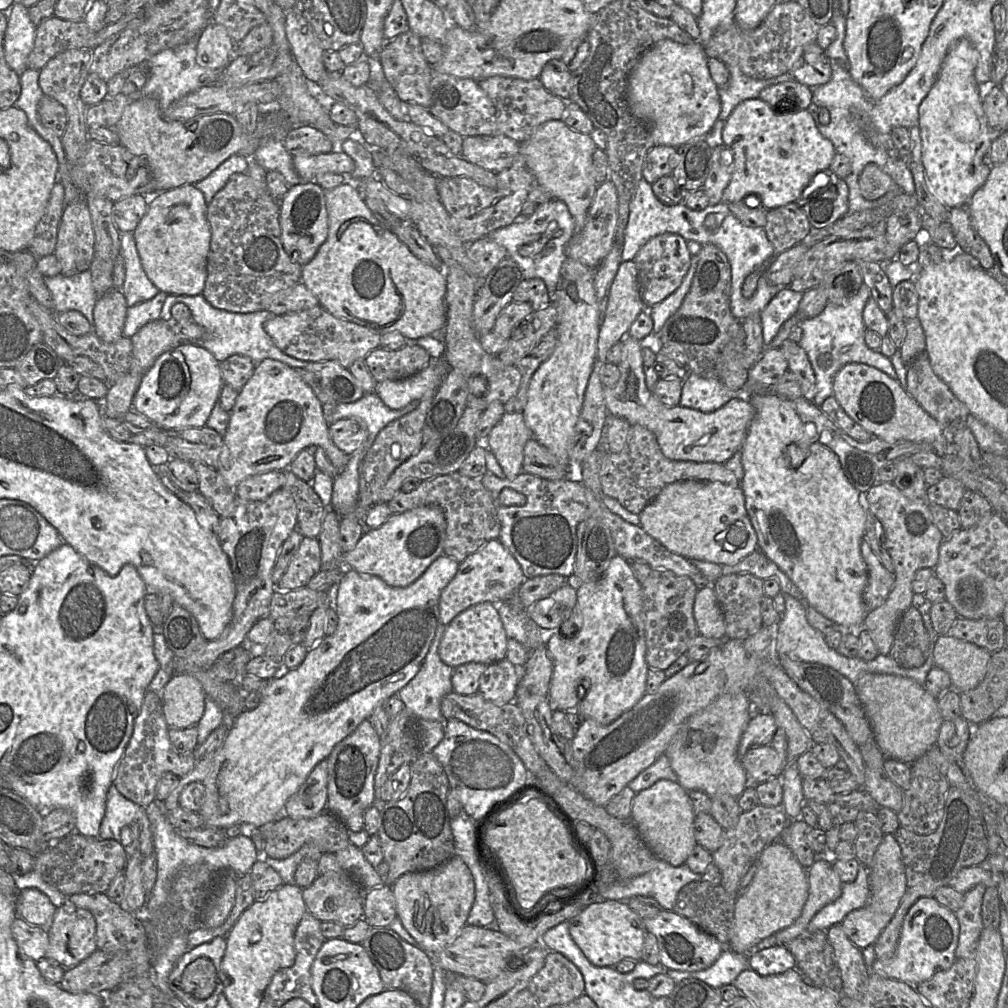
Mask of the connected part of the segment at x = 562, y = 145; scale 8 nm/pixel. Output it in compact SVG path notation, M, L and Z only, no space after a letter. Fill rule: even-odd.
M562 120L543 123L529 139L520 144L520 152L538 183L553 199L561 200L568 206L574 220L574 233L580 232L585 226L597 189L592 176L592 159L596 148L590 135L573 130Z

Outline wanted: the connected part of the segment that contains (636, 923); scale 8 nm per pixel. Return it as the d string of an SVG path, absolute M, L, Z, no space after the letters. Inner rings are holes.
M602 900L590 904L568 921L569 933L587 959L599 967L614 967L624 959L642 961L646 930L643 919L626 901Z

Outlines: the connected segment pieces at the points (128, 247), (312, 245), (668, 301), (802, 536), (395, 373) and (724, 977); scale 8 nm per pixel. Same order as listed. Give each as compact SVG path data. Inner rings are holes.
M120 232L119 239L120 255L125 267L125 280L121 291L130 307L152 299L160 290L145 273L133 234Z
M314 181L291 186L280 201L281 242L290 259L302 267L308 264L328 237L325 190Z
M692 255L690 267L680 286L662 302L649 308L649 312L653 320L654 334L654 338L650 340L651 343L660 344L655 339L655 335L659 333L667 319L671 317L682 305L684 298L690 289L697 263L698 255Z
M751 394L749 401L755 409L755 416L741 447L744 475L740 487L757 535L758 548L798 587L807 606L836 623L840 629L858 630L868 613L863 602L868 572L860 548L866 515L859 503L860 491L846 478L835 452L823 444L823 438L811 423L802 420L789 405L789 399L776 394ZM790 444L796 444L806 453L798 468L792 468L785 460Z
M406 344L397 350L379 347L364 360L373 378L381 382L401 380L418 373L429 364L431 356L419 345Z
M725 950L708 968L701 971L678 971L665 969L665 973L679 983L684 979L698 979L713 989L733 984L737 976L749 968L749 954L740 954Z

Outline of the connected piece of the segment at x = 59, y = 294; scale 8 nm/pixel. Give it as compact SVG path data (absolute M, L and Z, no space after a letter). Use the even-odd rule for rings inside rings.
M89 269L70 277L62 274L44 277L44 283L52 296L54 314L70 310L79 311L94 329L93 311L98 296L93 288Z

